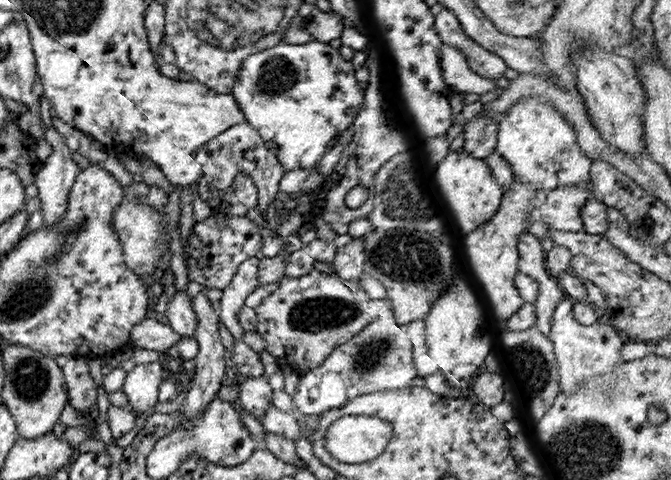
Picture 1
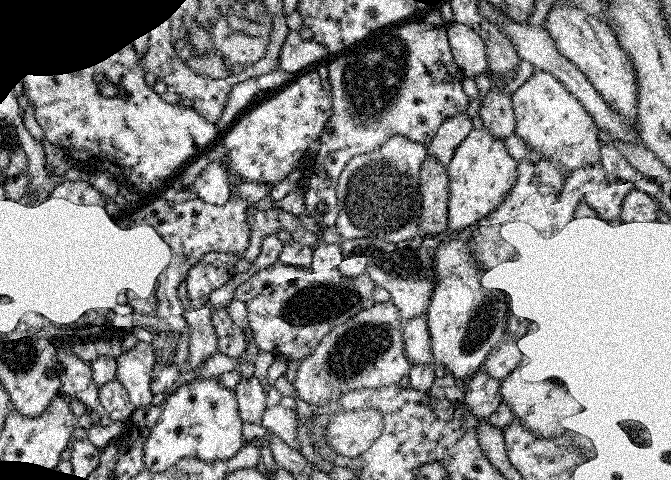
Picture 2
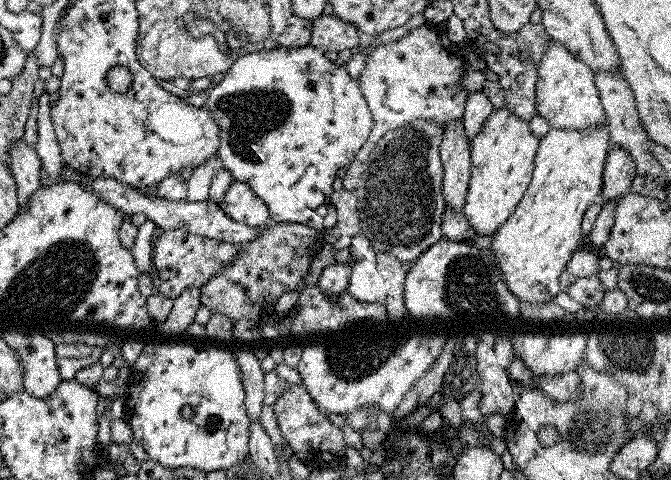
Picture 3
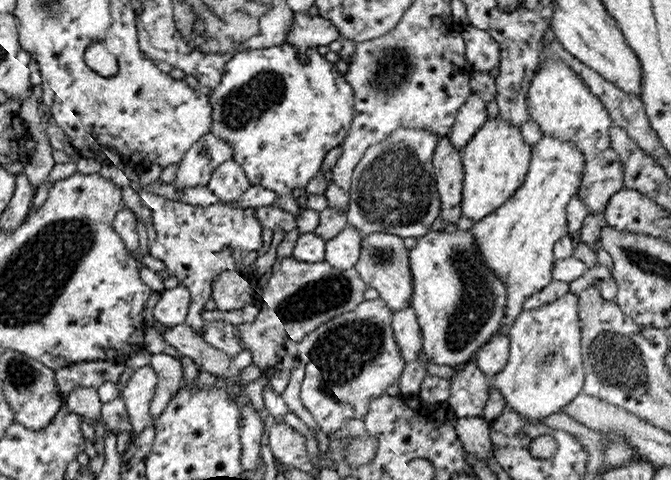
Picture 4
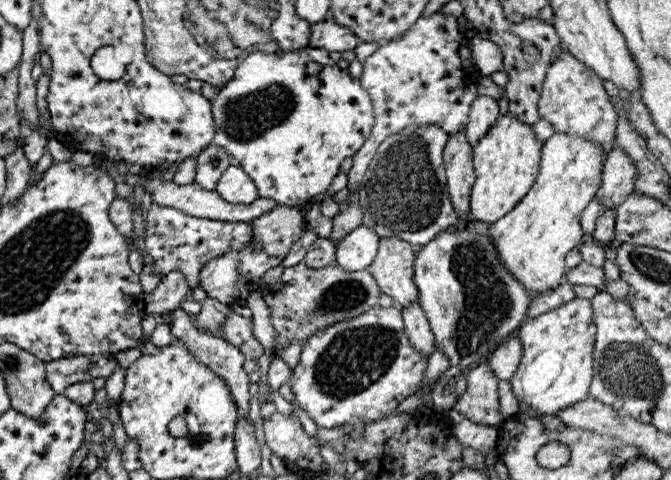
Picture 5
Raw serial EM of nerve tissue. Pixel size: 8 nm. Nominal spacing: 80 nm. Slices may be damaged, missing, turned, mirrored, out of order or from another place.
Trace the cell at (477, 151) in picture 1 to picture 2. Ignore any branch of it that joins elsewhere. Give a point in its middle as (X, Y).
(496, 114)

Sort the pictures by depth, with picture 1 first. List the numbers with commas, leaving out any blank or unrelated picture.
1, 2, 4, 5, 3

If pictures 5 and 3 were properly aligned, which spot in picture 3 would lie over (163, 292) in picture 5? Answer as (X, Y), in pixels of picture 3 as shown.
(171, 321)

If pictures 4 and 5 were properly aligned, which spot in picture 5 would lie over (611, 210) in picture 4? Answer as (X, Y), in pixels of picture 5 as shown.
(618, 218)

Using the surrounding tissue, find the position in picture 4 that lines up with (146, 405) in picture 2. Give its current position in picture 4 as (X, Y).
(145, 423)

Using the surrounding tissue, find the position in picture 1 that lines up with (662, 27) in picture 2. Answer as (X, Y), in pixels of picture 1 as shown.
(660, 32)

